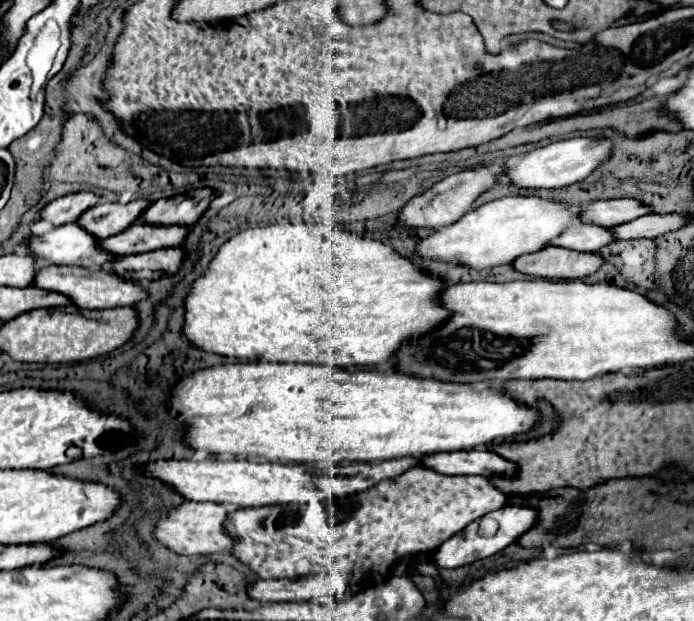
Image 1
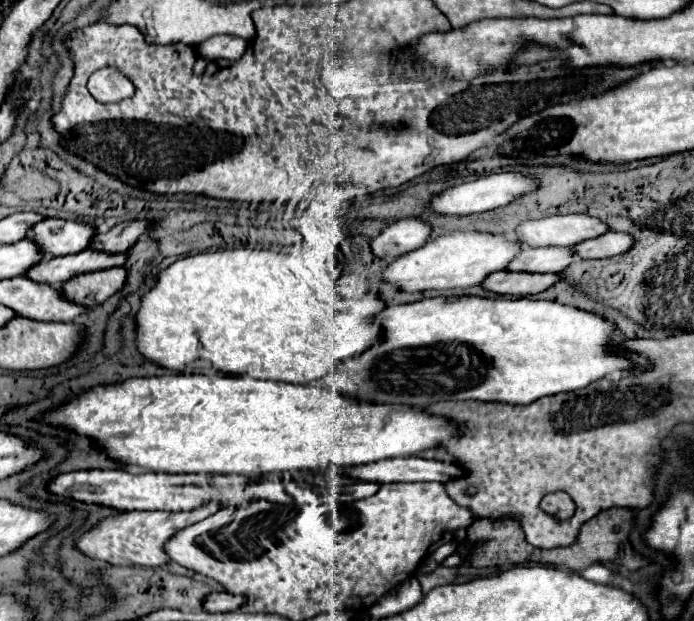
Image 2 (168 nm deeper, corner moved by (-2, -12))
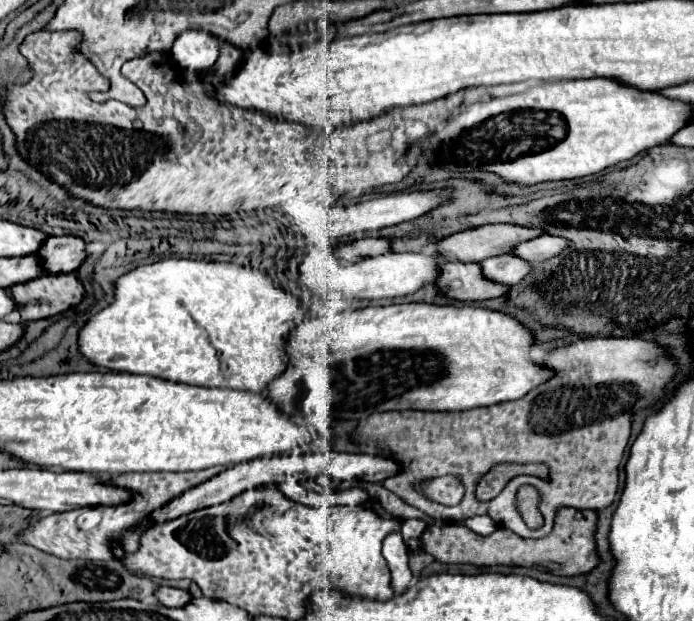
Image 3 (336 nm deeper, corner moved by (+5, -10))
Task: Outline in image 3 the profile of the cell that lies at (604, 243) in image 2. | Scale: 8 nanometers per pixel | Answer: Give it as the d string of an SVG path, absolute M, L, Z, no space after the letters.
M545 234L545 236L533 238L529 242L523 242L521 246L517 246L517 250L513 250L513 254L517 254L519 258L525 258L529 262L541 262L541 260L553 258L553 254L561 254L569 246L571 246L571 242L567 238Z

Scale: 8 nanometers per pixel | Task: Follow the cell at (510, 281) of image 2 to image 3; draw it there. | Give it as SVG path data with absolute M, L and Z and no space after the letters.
M447 262L441 266L441 278L437 286L445 296L463 302L497 298L509 292L507 284L485 278L481 264L477 262Z

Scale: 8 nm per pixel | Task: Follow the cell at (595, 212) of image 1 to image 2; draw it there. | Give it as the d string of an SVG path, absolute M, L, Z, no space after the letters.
M568 214L548 216L540 220L526 220L516 228L516 240L522 246L562 246L572 248L582 240L596 238L608 232L606 224L596 218Z

